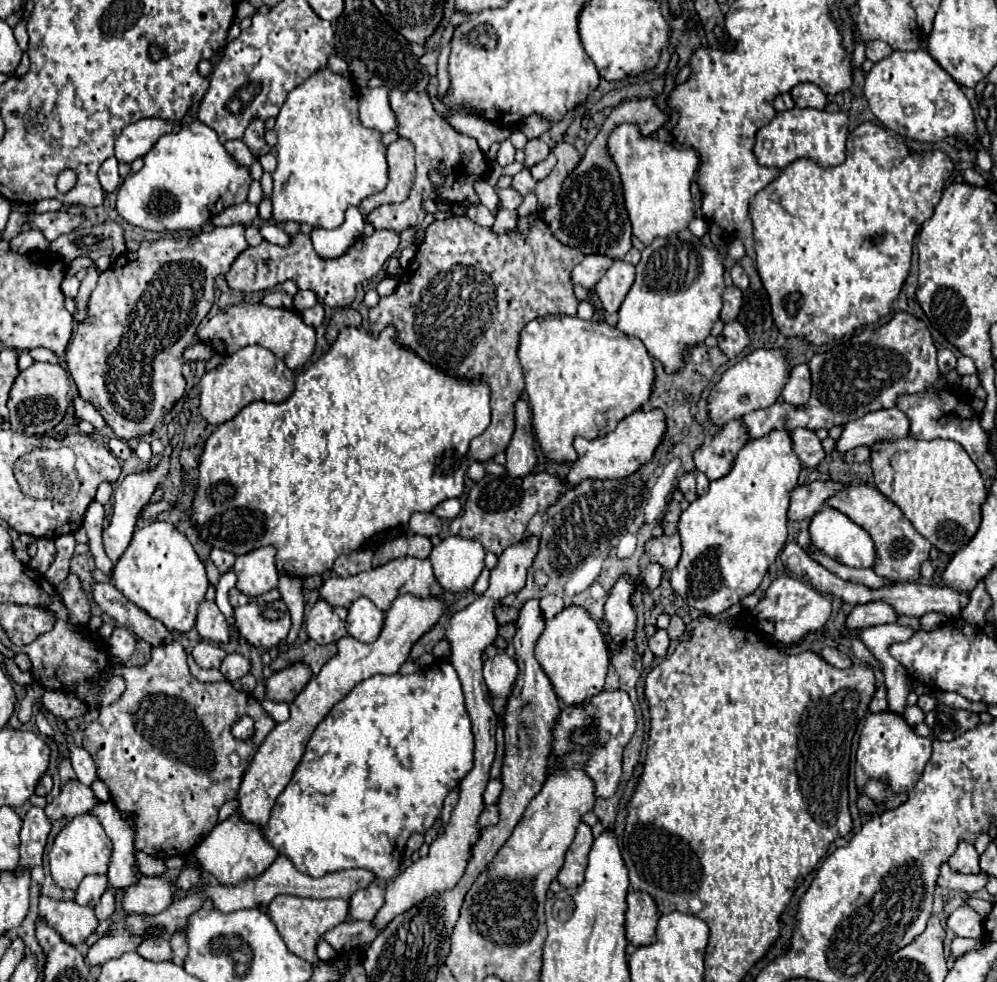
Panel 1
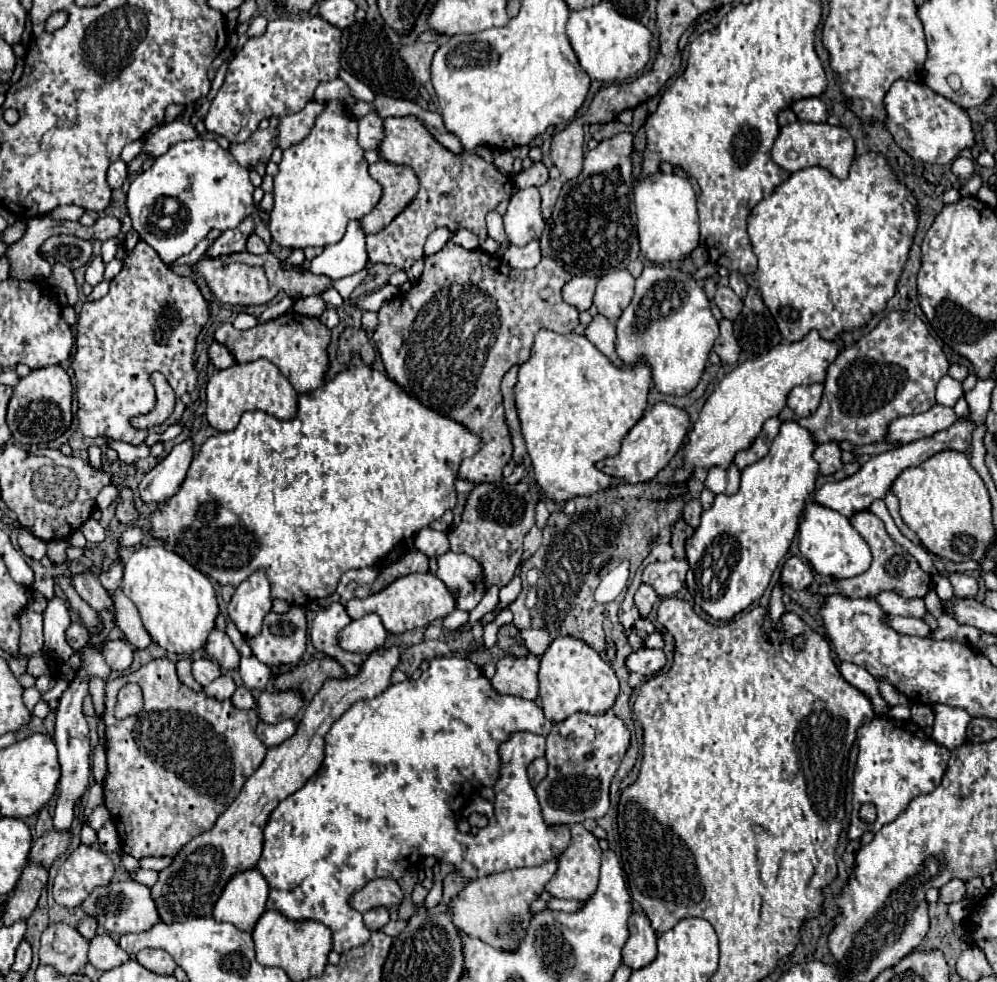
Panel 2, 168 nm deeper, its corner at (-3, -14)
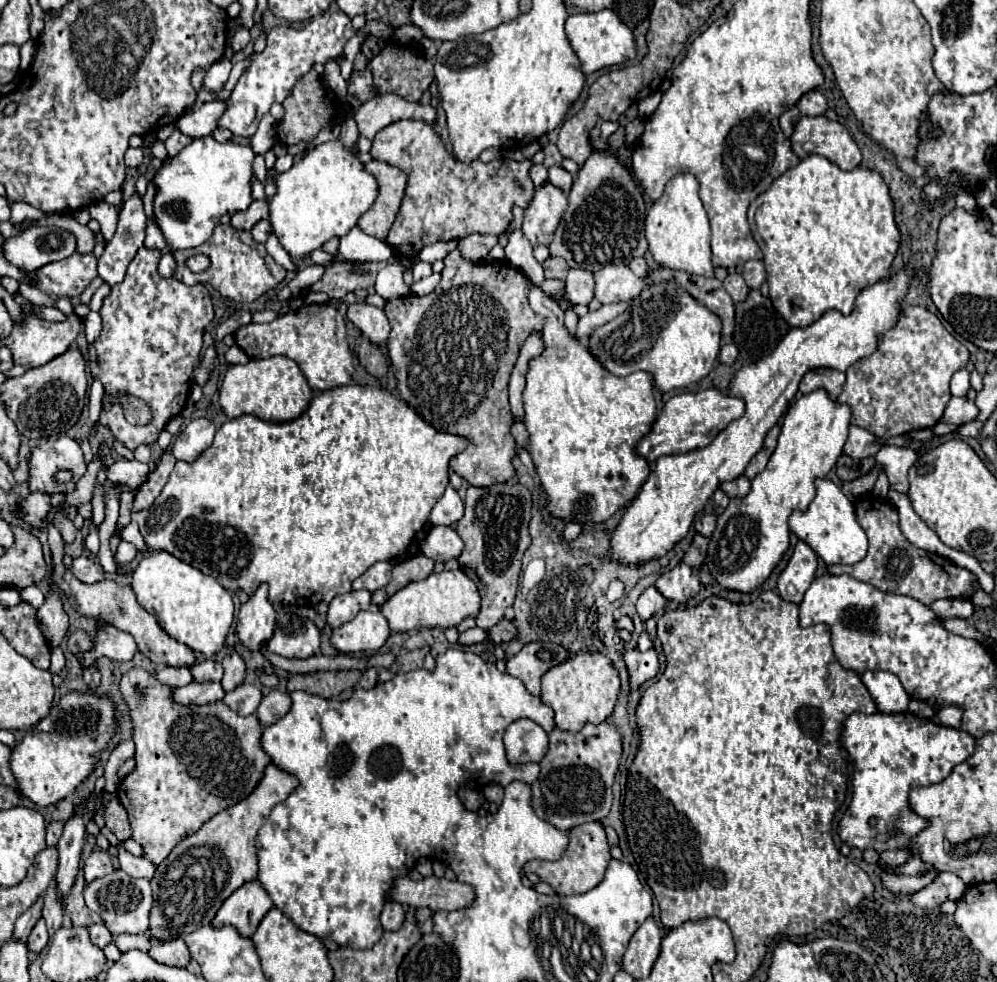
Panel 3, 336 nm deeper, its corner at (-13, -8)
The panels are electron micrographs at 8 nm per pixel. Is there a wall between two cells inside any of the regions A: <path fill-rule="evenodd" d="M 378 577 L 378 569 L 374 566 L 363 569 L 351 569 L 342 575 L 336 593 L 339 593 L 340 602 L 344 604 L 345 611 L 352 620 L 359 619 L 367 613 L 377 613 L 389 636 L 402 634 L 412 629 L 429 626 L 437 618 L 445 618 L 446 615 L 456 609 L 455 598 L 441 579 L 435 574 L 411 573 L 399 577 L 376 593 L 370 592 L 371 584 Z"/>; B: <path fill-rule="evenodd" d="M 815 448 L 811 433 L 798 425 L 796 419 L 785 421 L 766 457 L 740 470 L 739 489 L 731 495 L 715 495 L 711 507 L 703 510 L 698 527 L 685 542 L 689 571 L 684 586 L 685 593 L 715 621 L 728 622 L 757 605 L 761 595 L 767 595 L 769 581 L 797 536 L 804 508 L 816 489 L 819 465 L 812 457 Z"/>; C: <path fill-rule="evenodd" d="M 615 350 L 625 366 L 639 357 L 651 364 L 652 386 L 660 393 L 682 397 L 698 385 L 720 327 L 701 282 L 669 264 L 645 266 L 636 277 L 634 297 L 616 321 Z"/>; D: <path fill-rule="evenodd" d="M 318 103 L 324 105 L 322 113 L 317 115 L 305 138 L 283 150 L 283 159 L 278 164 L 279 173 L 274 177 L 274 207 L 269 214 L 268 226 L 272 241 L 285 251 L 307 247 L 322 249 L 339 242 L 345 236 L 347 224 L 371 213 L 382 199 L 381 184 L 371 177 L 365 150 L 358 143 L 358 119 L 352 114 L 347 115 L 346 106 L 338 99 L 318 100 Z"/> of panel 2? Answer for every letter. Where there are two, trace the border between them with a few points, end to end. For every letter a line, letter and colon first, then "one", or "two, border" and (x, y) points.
A: two, border (370, 594), (363, 597), (354, 596), (343, 603)
B: one
C: one
D: one

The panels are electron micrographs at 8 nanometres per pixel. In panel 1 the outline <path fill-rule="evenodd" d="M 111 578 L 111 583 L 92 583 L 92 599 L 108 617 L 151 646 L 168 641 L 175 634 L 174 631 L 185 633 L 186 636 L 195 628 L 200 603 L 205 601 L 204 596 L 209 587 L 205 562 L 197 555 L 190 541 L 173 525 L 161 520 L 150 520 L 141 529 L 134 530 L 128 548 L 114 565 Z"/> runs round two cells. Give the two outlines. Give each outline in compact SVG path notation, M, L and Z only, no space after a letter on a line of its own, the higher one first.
M150 520L141 529L134 530L128 548L114 565L111 578L116 589L119 589L122 595L136 607L148 613L152 619L163 623L170 633L175 634L174 631L180 631L180 633L185 633L185 636L195 628L200 603L205 601L204 596L209 587L205 562L197 555L190 541L173 525L161 520Z
M113 582L92 583L92 599L108 617L151 646L160 645L173 636L163 623L152 619L148 613L144 613L142 609L126 599Z

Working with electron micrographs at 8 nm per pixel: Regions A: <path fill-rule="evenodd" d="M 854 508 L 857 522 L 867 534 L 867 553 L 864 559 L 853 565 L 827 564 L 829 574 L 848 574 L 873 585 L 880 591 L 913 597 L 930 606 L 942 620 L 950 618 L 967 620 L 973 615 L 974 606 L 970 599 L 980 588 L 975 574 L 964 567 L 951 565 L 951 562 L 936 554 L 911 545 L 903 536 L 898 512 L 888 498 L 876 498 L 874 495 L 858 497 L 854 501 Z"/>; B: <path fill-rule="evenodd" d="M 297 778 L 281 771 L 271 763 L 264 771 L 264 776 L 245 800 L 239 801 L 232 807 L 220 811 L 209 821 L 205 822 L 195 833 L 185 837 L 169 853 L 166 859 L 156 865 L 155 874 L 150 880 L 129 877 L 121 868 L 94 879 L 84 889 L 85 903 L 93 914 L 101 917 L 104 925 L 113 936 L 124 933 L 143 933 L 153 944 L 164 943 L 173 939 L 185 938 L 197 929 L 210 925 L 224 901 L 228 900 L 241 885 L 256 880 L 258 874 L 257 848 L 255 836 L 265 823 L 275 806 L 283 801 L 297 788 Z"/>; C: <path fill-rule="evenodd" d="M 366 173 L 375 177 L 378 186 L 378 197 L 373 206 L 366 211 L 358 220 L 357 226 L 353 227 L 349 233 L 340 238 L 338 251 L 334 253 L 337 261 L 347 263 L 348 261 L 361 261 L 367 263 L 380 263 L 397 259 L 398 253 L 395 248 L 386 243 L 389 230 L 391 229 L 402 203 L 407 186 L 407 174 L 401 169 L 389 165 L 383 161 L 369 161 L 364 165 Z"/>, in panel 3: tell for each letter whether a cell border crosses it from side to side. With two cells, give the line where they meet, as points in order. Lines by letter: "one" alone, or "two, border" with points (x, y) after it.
A: two, border (969, 600), (967, 598), (945, 597), (937, 599), (929, 605)
B: two, border (150, 880), (149, 888), (153, 903), (148, 913), (146, 932)
C: two, border (357, 226), (371, 234), (385, 242)

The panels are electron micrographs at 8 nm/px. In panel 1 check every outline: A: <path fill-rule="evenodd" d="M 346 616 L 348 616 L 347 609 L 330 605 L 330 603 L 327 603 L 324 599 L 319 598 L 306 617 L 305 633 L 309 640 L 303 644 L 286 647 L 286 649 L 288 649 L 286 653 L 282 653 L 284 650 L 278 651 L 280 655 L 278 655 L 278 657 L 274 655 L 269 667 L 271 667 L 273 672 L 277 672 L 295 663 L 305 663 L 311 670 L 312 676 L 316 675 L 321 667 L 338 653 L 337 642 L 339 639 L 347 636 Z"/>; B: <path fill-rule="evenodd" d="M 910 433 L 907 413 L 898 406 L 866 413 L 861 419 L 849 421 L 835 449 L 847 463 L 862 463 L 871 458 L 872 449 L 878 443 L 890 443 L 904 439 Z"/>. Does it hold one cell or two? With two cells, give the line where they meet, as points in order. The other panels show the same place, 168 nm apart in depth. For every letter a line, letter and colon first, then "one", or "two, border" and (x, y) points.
A: two, border (309, 640), (314, 640), (319, 644), (328, 644), (330, 642), (336, 644)
B: two, border (871, 449), (866, 445), (859, 445), (842, 454)

